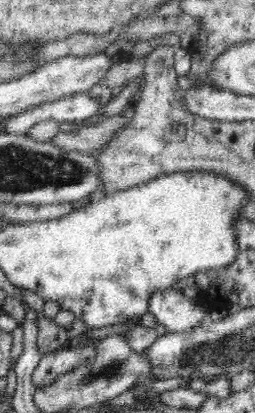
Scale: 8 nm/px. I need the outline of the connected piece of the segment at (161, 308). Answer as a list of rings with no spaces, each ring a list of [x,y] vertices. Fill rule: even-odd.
[[[165,290],[153,293],[149,311],[165,325],[168,332],[182,332],[193,329],[206,321],[205,305],[192,303],[179,290]]]

